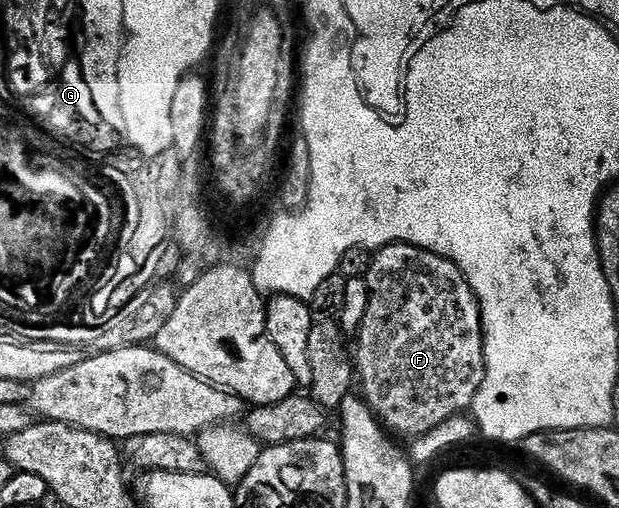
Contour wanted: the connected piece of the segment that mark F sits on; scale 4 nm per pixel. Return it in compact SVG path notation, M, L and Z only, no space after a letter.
M396 244L385 246L378 251L379 254L371 262L371 267L365 271L367 280L367 307L365 316L361 320L357 337L359 337L359 350L354 351L353 365L357 371L357 386L361 391L361 397L371 408L372 414L379 419L380 423L392 435L404 434L407 440L422 437L423 434L432 432L438 425L444 424L450 418L462 415L470 411L475 404L475 397L485 380L485 352L483 351L483 315L481 313L481 302L471 290L471 286L465 280L465 276L455 267L452 262L437 256L428 250L422 250L416 246L404 246Z

